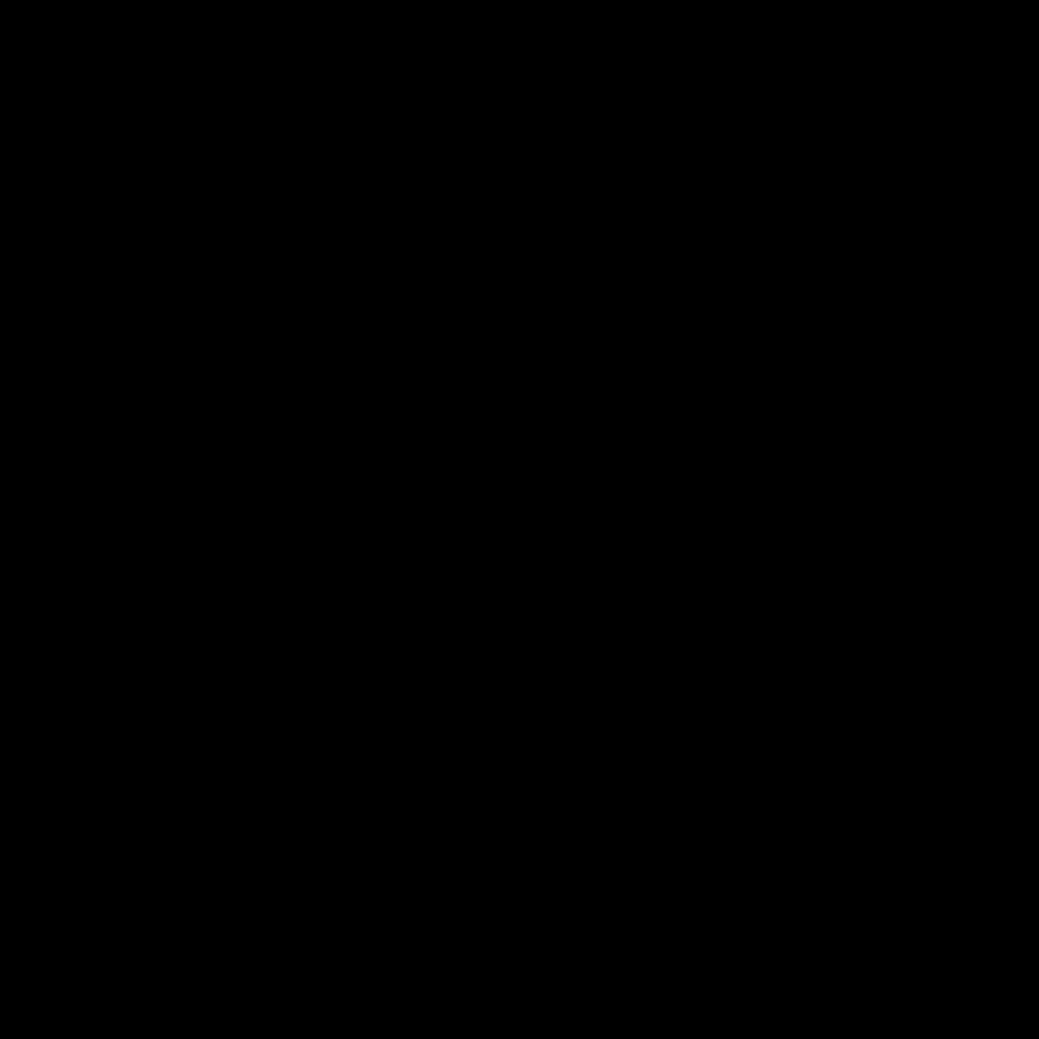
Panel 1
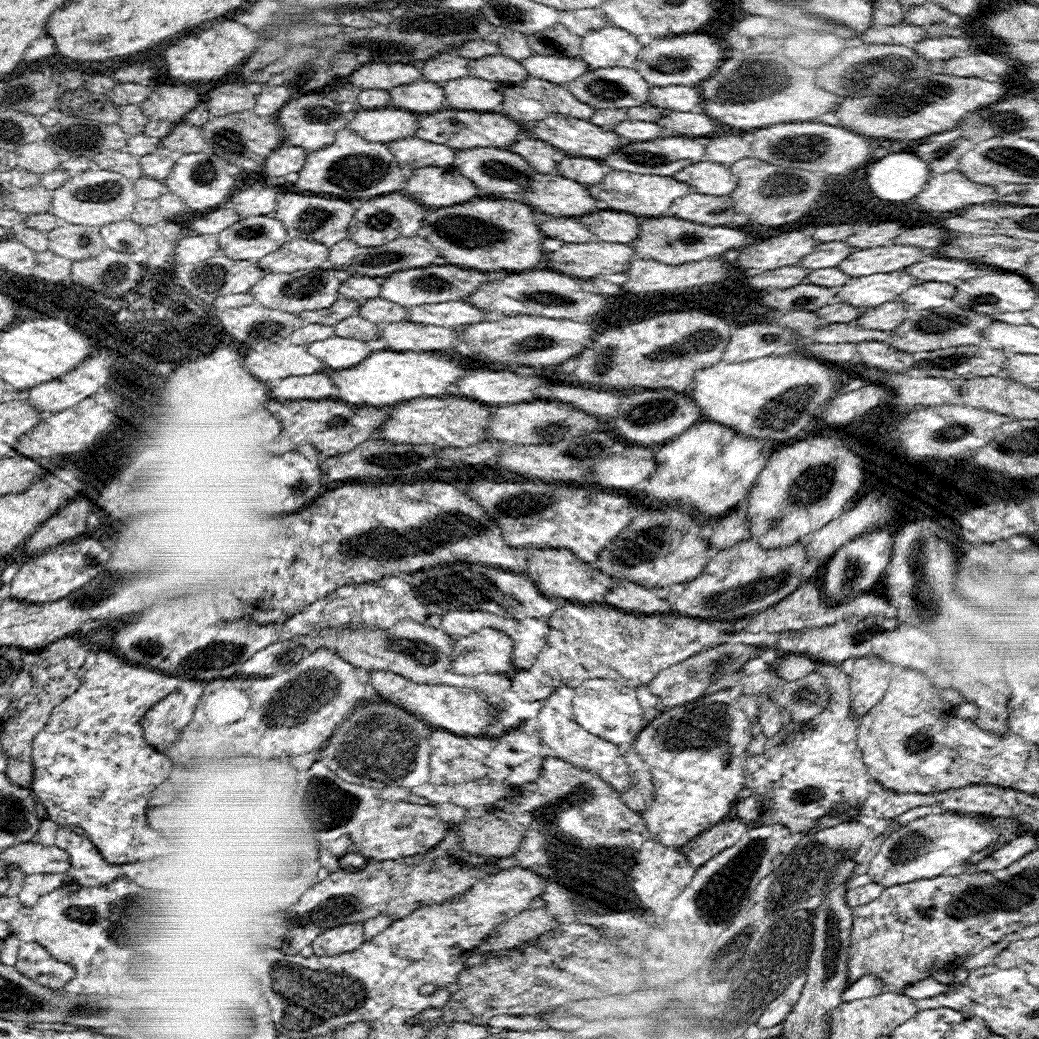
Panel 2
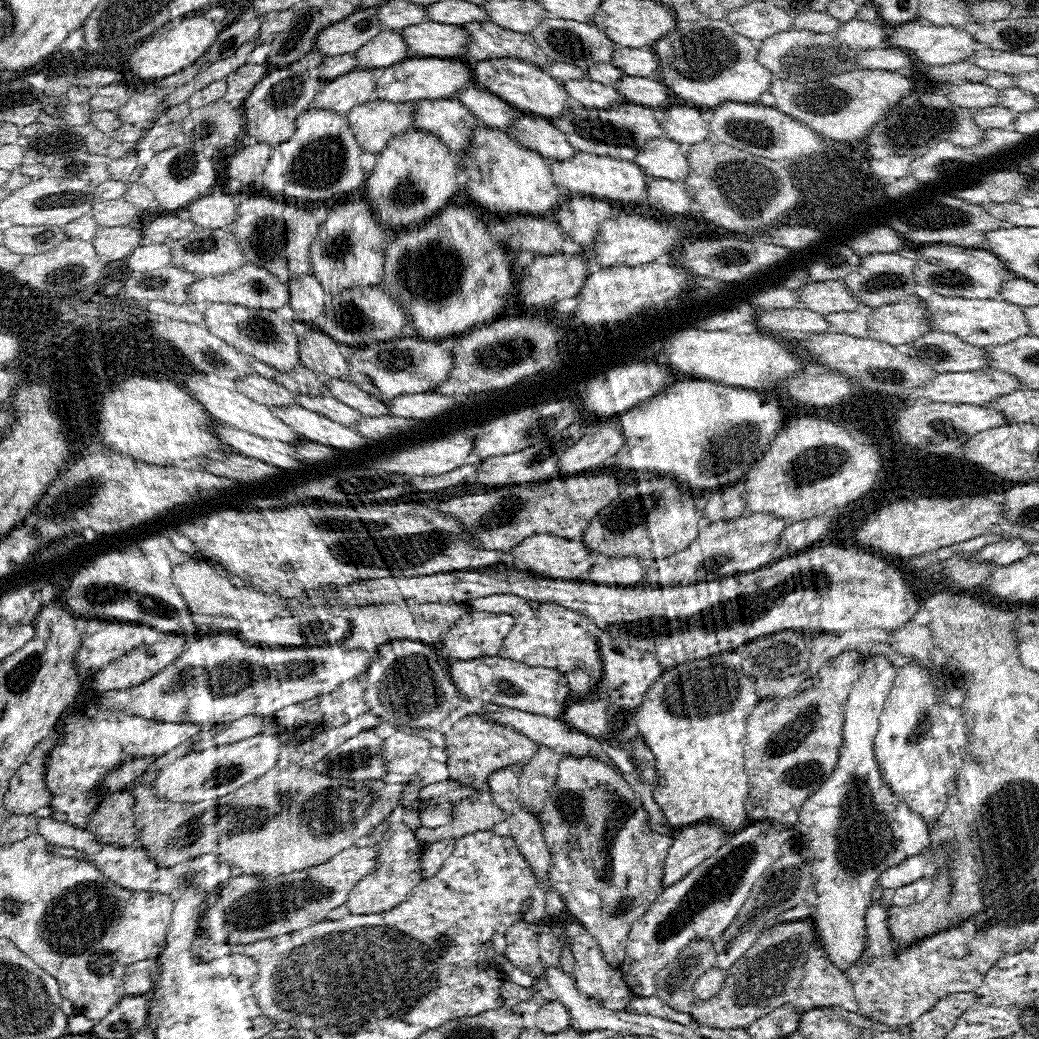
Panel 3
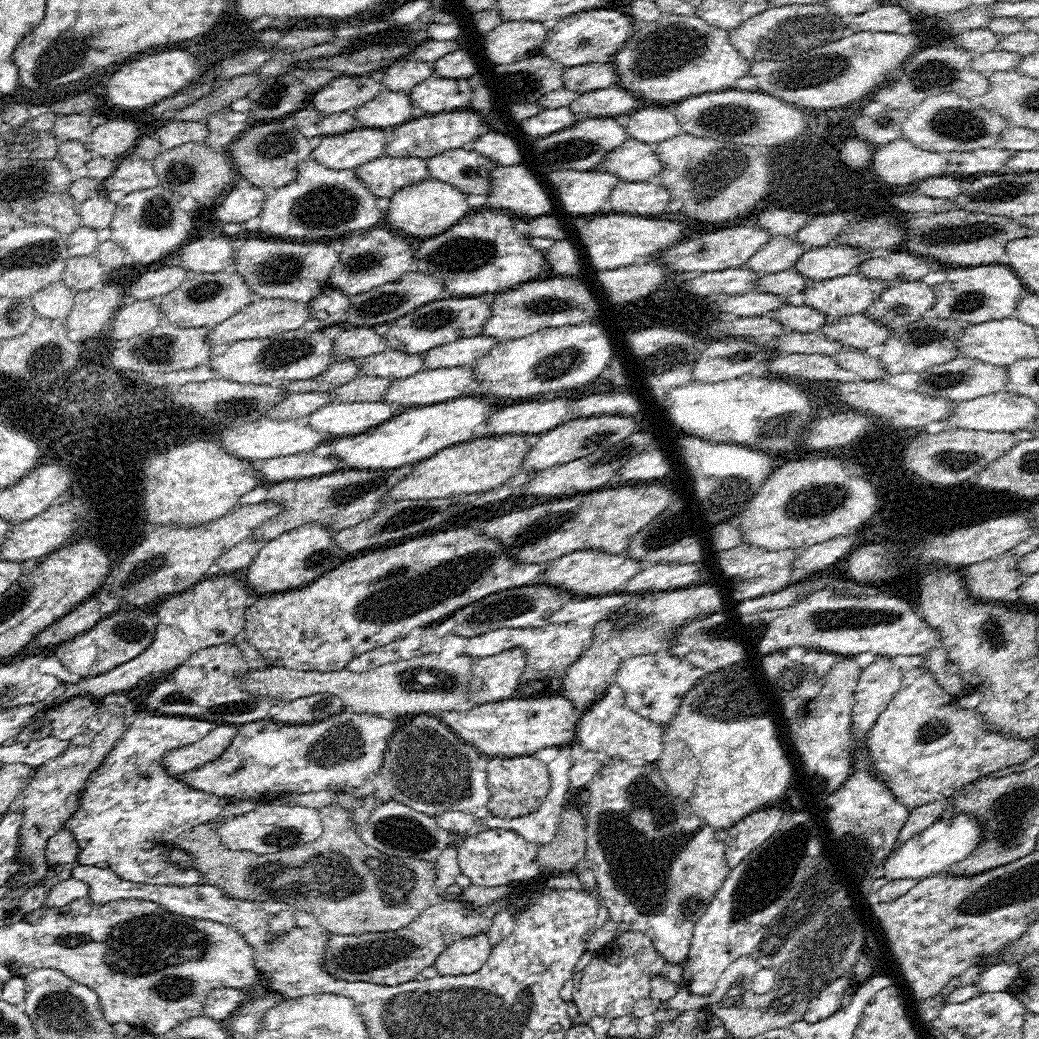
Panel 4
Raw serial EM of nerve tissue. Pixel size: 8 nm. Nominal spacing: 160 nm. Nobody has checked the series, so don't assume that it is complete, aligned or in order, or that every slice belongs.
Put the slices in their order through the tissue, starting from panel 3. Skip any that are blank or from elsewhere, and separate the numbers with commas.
3, 4, 2

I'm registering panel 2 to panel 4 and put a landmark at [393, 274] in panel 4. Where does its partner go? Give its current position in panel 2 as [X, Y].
[386, 232]

